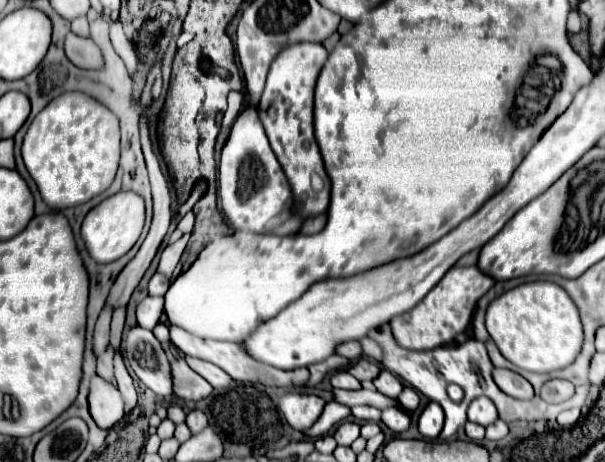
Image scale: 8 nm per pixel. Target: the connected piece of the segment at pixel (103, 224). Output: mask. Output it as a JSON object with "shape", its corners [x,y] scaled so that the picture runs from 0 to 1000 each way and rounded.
{"shape":[[[198,413],[159,444],[136,483],[136,513],[149,556],[162,569],[182,569],[208,552],[228,522],[238,491],[238,431],[221,413]]]}

